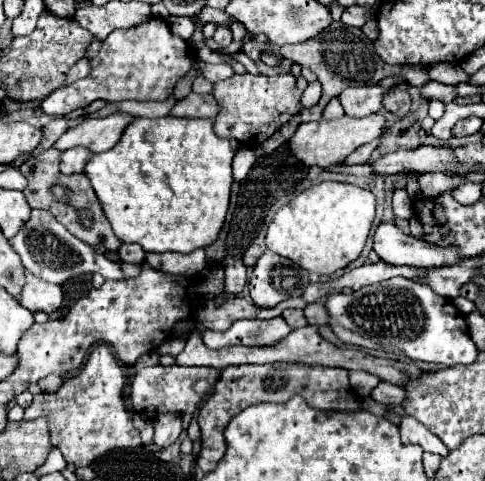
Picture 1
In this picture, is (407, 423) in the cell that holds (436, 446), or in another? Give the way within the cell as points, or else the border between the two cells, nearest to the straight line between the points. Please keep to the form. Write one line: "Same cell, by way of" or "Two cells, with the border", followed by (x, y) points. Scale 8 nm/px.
Same cell, by way of (422, 438)

